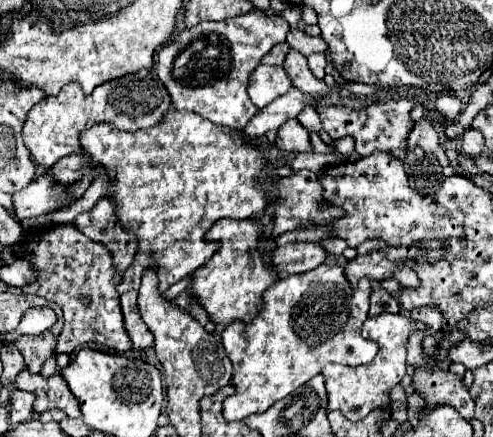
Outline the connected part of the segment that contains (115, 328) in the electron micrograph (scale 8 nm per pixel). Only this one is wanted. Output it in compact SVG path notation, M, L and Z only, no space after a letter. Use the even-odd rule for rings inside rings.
M55 225L45 237L29 233L21 245L21 255L41 271L37 283L23 287L23 293L35 293L63 309L65 325L57 341L57 353L75 353L85 343L99 343L119 353L133 349L117 293L121 275L113 271L109 251L105 251L105 247L85 239L85 235L73 231L69 225ZM57 291L61 293L57 295Z

